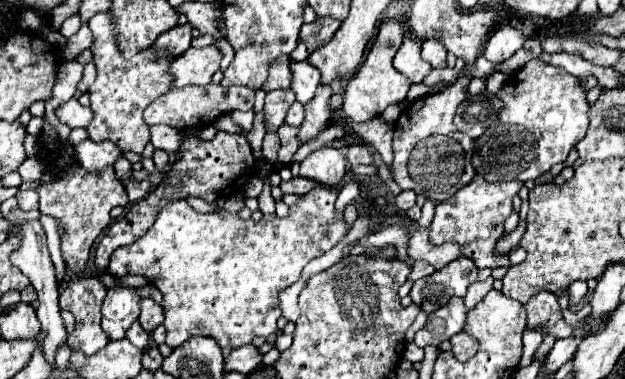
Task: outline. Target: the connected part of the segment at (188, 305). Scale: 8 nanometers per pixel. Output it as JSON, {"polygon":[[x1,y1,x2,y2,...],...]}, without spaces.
{"polygon":[[316,186,290,206,288,216,278,218,276,214,268,214,262,216,260,222,254,222,252,218,242,220,238,214,230,212,200,214,192,210,186,200,170,202,158,214,154,226,146,232,146,236,142,236,134,244,118,248,110,256,108,272,116,278,122,278,126,274,144,276,162,292,166,344,170,348,178,348,192,336,210,336,220,344,220,348,238,348,242,344,250,344,254,336,268,338,276,334,276,322,282,316,278,294,300,280,302,268,312,258,334,248,348,234,350,226,344,222,344,216,338,216,336,212,336,198,338,190]]}

